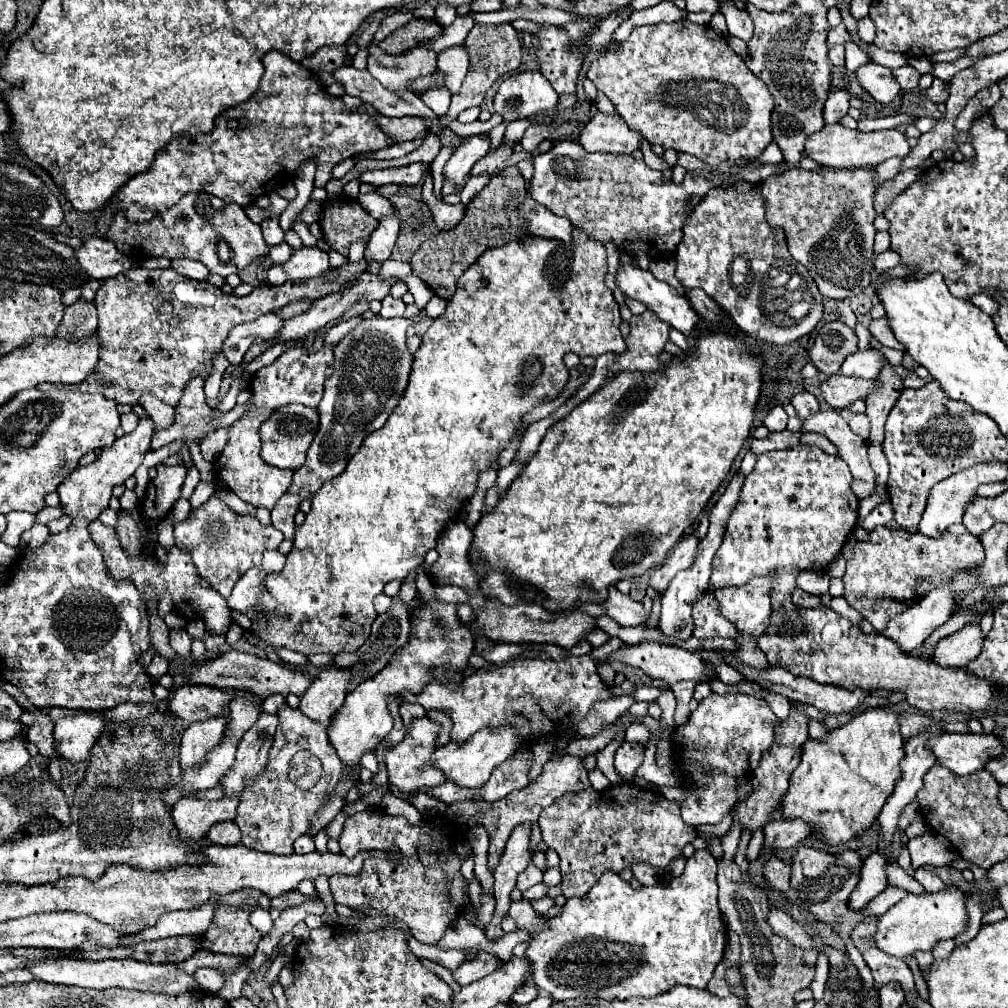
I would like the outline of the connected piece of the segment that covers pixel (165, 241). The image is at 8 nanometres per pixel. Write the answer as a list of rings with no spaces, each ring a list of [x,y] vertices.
[[[188,192],[172,208],[144,222],[128,222],[122,212],[116,212],[108,224],[106,240],[114,242],[118,250],[136,260],[152,256],[164,256],[170,260],[188,258],[202,262],[212,274],[220,276],[238,274],[252,260],[266,256],[270,250],[262,238],[260,226],[246,216],[242,206],[226,204],[224,200],[204,192]]]

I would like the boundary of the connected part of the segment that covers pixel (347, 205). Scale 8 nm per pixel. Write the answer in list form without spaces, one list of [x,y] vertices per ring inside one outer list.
[[[326,198],[320,212],[320,228],[330,248],[346,256],[352,242],[370,238],[378,228],[378,220],[368,218],[368,212],[356,200]]]

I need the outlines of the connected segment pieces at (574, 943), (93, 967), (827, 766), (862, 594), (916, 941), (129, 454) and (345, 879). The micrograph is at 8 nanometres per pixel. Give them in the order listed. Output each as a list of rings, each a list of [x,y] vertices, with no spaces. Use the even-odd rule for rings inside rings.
[[[696,850],[688,862],[686,868],[680,876],[666,876],[660,884],[654,886],[640,886],[640,888],[632,888],[626,880],[622,880],[620,874],[616,872],[604,872],[604,876],[600,876],[600,880],[588,890],[588,896],[584,898],[572,898],[564,904],[564,912],[556,918],[550,920],[550,930],[542,930],[538,932],[532,940],[530,946],[526,950],[526,956],[534,968],[532,976],[534,982],[540,990],[548,992],[554,1000],[570,1000],[570,998],[604,998],[604,1000],[628,1000],[634,996],[642,996],[642,998],[652,998],[652,996],[660,996],[664,992],[668,992],[670,988],[674,988],[676,984],[684,984],[684,986],[692,986],[698,990],[706,990],[714,968],[720,964],[722,956],[724,956],[724,944],[726,944],[726,924],[722,922],[722,912],[718,908],[718,884],[716,884],[716,858],[710,854],[710,850]]]
[[[132,958],[122,960],[100,960],[100,962],[88,962],[88,960],[44,960],[36,962],[28,968],[36,980],[44,980],[50,984],[74,984],[84,988],[128,988],[128,990],[142,990],[142,992],[164,992],[164,994],[182,994],[186,990],[198,988],[196,982],[178,968],[178,964],[144,964],[136,962]]]
[[[872,708],[858,716],[854,716],[844,726],[830,730],[820,740],[806,740],[802,744],[802,760],[798,768],[790,776],[790,788],[782,800],[784,818],[802,818],[812,828],[816,828],[816,838],[826,840],[828,844],[842,844],[858,836],[866,830],[876,816],[880,814],[886,800],[892,796],[896,788],[896,780],[900,780],[900,760],[904,758],[904,738],[900,734],[898,714]]]
[[[958,524],[958,532],[946,530],[942,538],[928,538],[916,530],[878,526],[870,532],[866,542],[854,544],[854,558],[846,562],[844,598],[878,630],[886,628],[890,616],[906,610],[920,598],[916,584],[920,578],[930,578],[932,588],[944,584],[954,572],[974,568],[984,560],[984,548],[976,536],[972,536],[964,524]]]
[[[946,884],[946,888],[940,892],[908,894],[886,914],[878,916],[878,932],[876,932],[878,948],[896,958],[914,956],[918,950],[932,952],[932,948],[940,940],[956,938],[960,932],[968,928],[966,904],[968,904],[968,896],[964,894],[964,890],[960,890],[954,884]]]
[[[146,416],[140,420],[140,424],[134,432],[124,434],[112,446],[102,448],[102,454],[92,464],[76,468],[76,472],[72,472],[58,488],[58,496],[64,506],[64,512],[72,518],[82,516],[86,520],[96,520],[98,514],[104,508],[108,508],[108,500],[112,496],[114,486],[124,484],[124,480],[130,478],[136,472],[136,468],[142,464],[144,454],[150,450],[152,434],[154,434],[154,422],[150,420],[150,416]]]
[[[382,808],[352,814],[346,818],[338,842],[342,854],[348,858],[356,856],[356,848],[364,850],[364,868],[360,876],[330,876],[330,892],[338,904],[360,910],[366,916],[386,914],[398,918],[410,928],[418,942],[434,944],[458,918],[458,910],[468,904],[466,882],[460,874],[462,856],[452,848],[462,834],[466,834],[466,826],[444,816],[430,816],[422,818],[418,824],[410,824],[404,816],[390,816]],[[432,832],[440,832],[442,840],[434,842]],[[394,846],[398,852],[392,852]],[[420,846],[428,846],[436,856],[436,862],[430,868],[426,868],[420,860]]]

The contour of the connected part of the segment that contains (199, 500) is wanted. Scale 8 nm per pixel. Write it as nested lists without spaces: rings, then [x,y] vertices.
[[[200,482],[198,486],[196,486],[196,490],[194,490],[194,494],[190,496],[190,504],[192,504],[192,510],[196,510],[196,508],[200,508],[212,494],[214,494],[214,490],[216,490],[216,486],[214,486],[214,482]]]

